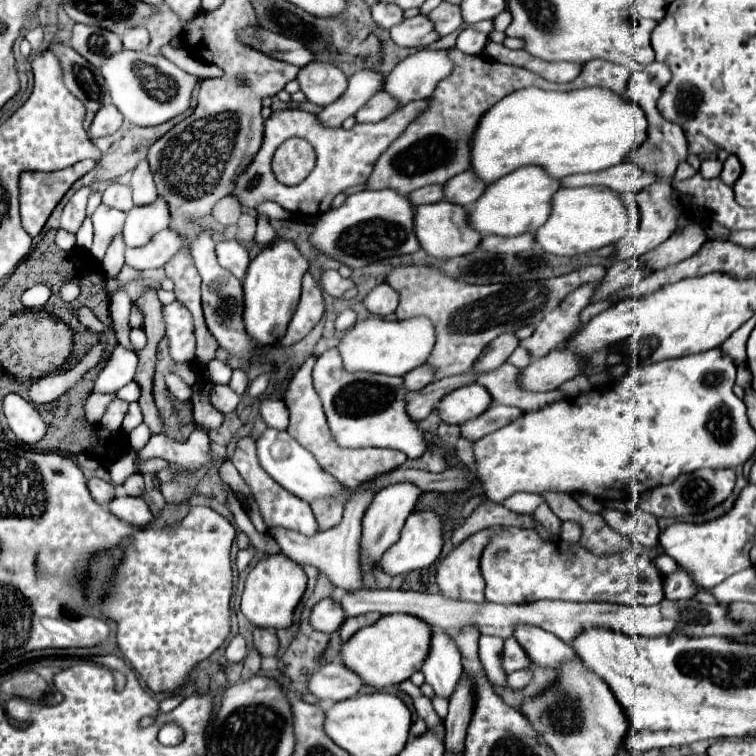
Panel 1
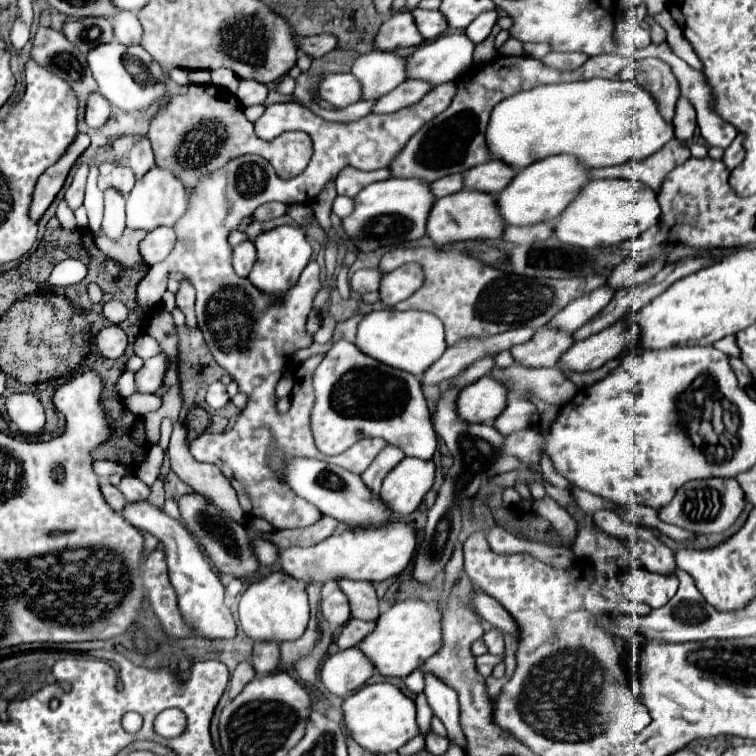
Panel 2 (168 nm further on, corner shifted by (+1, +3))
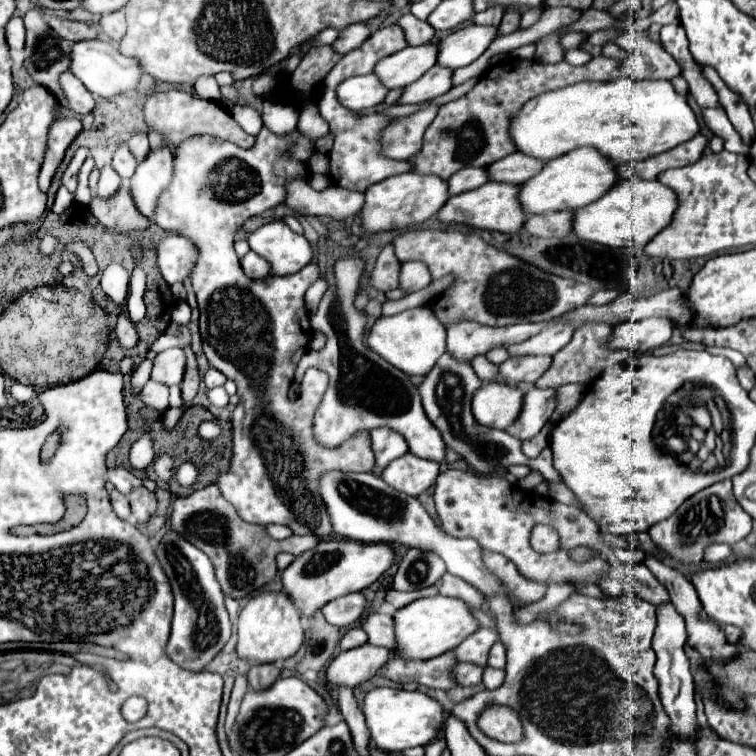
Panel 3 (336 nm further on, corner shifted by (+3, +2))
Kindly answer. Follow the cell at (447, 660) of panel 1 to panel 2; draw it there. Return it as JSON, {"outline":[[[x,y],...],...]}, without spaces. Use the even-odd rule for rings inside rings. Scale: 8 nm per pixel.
{"outline":[[[425,675],[425,695],[435,715],[447,727],[449,739],[463,751],[467,751],[467,739],[459,725],[459,703],[455,691],[451,691],[451,687],[441,683],[435,675]]]}

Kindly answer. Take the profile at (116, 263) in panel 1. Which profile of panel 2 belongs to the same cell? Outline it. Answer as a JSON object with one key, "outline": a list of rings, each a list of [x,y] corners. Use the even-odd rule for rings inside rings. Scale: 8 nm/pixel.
{"outline":[[[113,187],[105,189],[105,219],[103,231],[117,239],[125,229],[125,195],[119,195]]]}

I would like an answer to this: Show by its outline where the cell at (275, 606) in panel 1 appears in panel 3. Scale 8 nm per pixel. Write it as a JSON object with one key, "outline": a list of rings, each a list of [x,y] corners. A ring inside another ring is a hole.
{"outline":[[[259,592],[257,596],[249,598],[249,602],[239,614],[237,628],[239,628],[237,654],[239,658],[249,660],[251,664],[283,662],[285,658],[293,656],[303,644],[303,626],[299,608],[285,592]]]}

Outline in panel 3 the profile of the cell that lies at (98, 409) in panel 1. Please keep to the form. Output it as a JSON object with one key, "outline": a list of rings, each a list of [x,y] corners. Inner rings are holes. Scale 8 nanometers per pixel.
{"outline":[[[147,358],[131,372],[131,390],[133,390],[133,394],[139,394],[141,388],[147,384],[149,374],[151,374],[151,366],[153,366],[153,362]]]}

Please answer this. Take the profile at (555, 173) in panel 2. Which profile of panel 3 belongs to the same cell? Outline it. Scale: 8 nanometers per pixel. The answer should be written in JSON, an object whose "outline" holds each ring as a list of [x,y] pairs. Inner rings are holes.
{"outline":[[[583,146],[569,154],[545,162],[543,170],[537,176],[521,184],[519,204],[527,216],[559,212],[559,210],[577,210],[601,198],[615,182],[617,182],[617,174],[613,164],[605,160],[605,156],[601,156],[595,148]]]}

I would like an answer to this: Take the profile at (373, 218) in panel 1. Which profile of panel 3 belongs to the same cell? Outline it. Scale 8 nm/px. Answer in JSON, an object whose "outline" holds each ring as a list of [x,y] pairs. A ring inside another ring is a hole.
{"outline":[[[405,172],[401,176],[387,178],[383,182],[373,184],[365,190],[365,204],[361,208],[361,228],[367,234],[387,232],[387,230],[411,230],[431,216],[447,202],[449,194],[445,188],[445,180],[435,176],[421,176],[415,172]]]}

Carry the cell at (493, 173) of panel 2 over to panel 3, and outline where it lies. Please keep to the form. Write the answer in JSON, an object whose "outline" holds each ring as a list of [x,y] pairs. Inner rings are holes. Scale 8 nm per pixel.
{"outline":[[[513,152],[487,168],[489,180],[505,182],[505,184],[523,184],[529,176],[535,176],[543,168],[541,160],[531,160],[531,156],[523,156],[521,152]]]}

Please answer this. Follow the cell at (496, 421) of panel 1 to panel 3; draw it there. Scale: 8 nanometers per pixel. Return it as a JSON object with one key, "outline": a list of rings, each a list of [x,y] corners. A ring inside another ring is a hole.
{"outline":[[[533,388],[525,394],[523,408],[517,420],[507,428],[507,432],[521,440],[529,440],[541,432],[553,410],[555,410],[555,390]]]}

